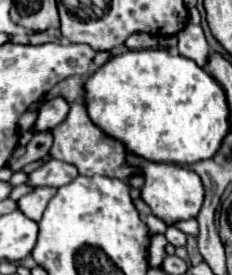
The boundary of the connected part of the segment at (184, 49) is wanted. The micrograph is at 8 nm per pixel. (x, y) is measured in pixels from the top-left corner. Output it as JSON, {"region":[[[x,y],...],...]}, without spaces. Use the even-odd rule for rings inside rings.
{"region":[[[187,24],[179,34],[177,34],[177,52],[185,58],[195,60],[201,68],[207,64],[207,54],[209,54],[209,46],[207,40],[203,36],[201,26],[195,24]]]}

